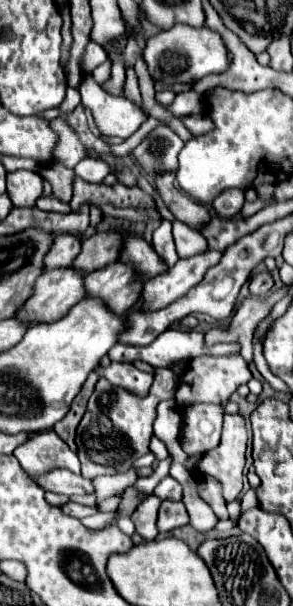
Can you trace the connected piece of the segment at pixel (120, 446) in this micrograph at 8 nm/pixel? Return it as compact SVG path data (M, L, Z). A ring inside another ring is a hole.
M158 369L154 383L150 387L150 393L146 397L134 395L122 387L114 387L106 379L98 379L94 393L88 401L88 411L84 419L78 425L76 431L76 445L78 445L78 457L82 463L82 475L88 479L94 479L98 475L106 473L122 473L130 469L130 465L146 455L150 449L150 437L152 437L152 425L156 419L156 405L162 399L172 399L176 391L178 375L174 375L168 369Z

